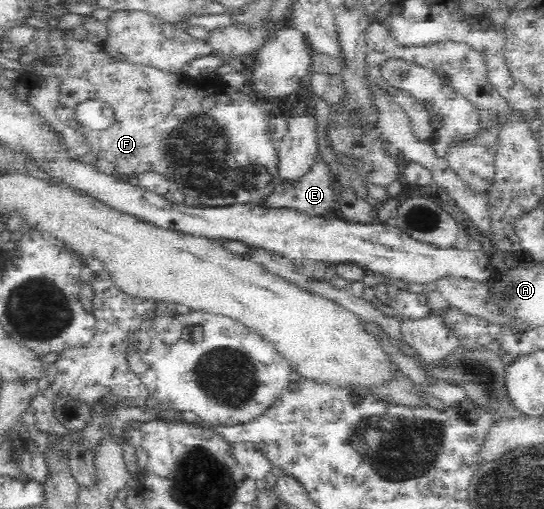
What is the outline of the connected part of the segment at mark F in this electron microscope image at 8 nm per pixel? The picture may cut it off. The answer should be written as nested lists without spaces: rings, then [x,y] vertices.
[[[97,45],[89,50],[90,61],[86,63],[81,56],[73,56],[69,58],[67,51],[54,51],[57,57],[57,64],[59,65],[59,72],[55,75],[59,83],[59,104],[56,108],[56,115],[66,123],[76,124],[74,112],[76,106],[86,100],[92,98],[108,102],[114,110],[114,121],[108,129],[93,130],[80,128],[82,133],[86,136],[86,143],[89,144],[89,158],[108,170],[110,174],[121,180],[135,180],[135,177],[143,172],[156,172],[162,174],[183,197],[183,202],[193,207],[219,207],[219,206],[233,206],[233,204],[256,204],[260,203],[269,197],[273,190],[282,181],[277,170],[278,156],[277,146],[271,138],[270,120],[275,118],[280,109],[273,101],[259,95],[259,94],[243,94],[243,86],[237,92],[219,92],[217,88],[211,86],[197,86],[197,84],[185,84],[181,82],[181,74],[170,73],[169,71],[161,70],[152,66],[131,64],[125,61],[117,61],[109,54],[106,54],[101,46]]]

